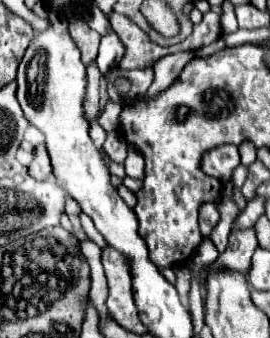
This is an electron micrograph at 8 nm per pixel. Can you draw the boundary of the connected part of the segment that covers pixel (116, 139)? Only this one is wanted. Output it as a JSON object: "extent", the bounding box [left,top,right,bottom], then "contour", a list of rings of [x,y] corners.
{"extent":[102,132,127,163],"contour":[[[109,132],[102,148],[112,161],[124,163],[127,156],[127,143],[119,133]]]}

